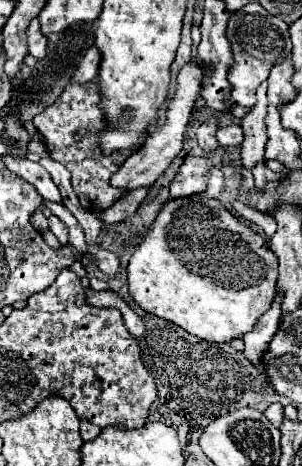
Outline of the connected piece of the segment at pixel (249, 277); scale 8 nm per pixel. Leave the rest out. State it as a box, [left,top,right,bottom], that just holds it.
[128,194,278,342]

